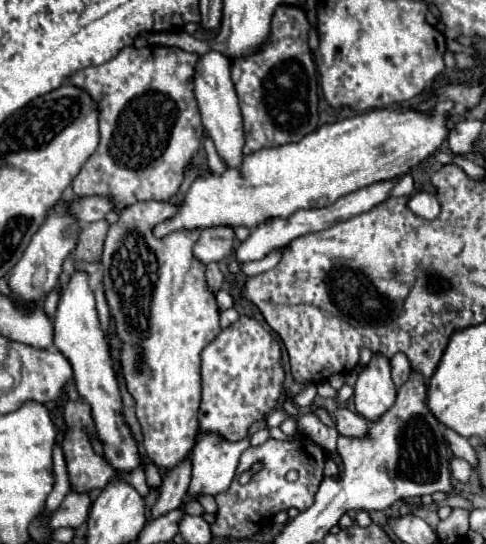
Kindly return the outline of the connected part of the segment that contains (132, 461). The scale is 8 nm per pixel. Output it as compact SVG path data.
M75 271L67 285L59 289L59 303L57 303L57 315L53 321L53 345L69 359L77 383L79 395L91 405L93 419L97 427L99 441L103 443L107 461L121 469L123 473L131 473L139 465L137 445L131 435L131 429L123 421L121 415L121 393L113 371L113 361L109 355L109 345L105 341L97 309L95 309L95 295L89 287L89 275L83 271Z

